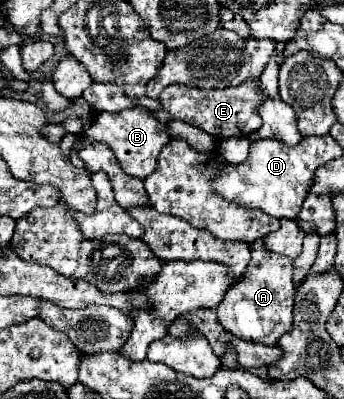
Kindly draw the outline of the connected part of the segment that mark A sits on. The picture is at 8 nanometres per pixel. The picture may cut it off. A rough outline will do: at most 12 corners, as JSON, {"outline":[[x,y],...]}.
{"outline":[[251,246],[243,280],[217,306],[221,326],[275,346],[293,328],[287,256]]}

